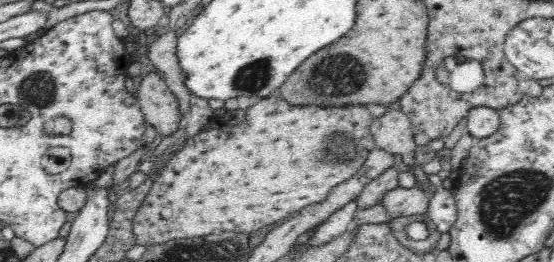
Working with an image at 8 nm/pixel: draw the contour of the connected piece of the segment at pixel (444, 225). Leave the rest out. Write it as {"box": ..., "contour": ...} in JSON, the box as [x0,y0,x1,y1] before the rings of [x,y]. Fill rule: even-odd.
{"box":[426,174,458,234],"contour":[[[427,174],[427,177],[437,190],[431,194],[426,214],[435,224],[437,231],[447,234],[458,217],[455,197],[442,185],[437,174]]]}

